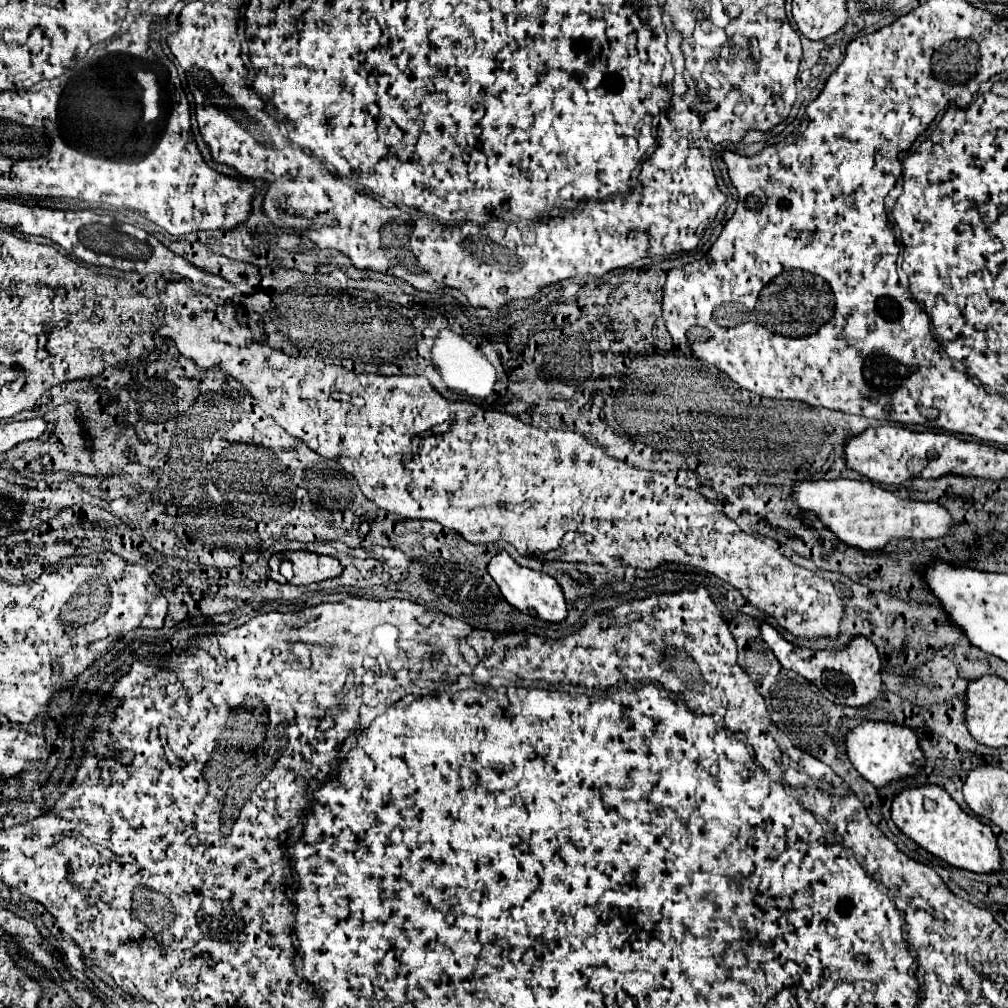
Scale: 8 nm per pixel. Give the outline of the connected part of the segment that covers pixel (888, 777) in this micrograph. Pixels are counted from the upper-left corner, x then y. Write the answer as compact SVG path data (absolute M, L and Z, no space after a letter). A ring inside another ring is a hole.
M875 720L859 722L855 728L847 732L845 750L853 768L861 776L865 776L865 780L869 780L875 788L883 788L885 784L901 776L913 776L925 764L925 756L917 744L917 736L913 734L913 730L893 722L875 722Z

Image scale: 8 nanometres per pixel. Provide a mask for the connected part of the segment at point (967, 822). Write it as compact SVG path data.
M925 784L901 790L891 802L891 818L905 836L955 868L967 868L971 872L999 870L997 838L991 832L991 826L963 812L941 786Z

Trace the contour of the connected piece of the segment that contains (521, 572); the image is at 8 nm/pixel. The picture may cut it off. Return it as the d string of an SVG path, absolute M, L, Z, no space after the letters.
M507 552L495 554L487 566L487 572L497 582L503 598L513 608L521 610L523 614L529 614L529 616L535 616L535 618L541 618L547 622L561 622L567 616L567 604L565 604L563 592L561 592L559 584L555 582L555 578L551 578L549 574L519 566Z

